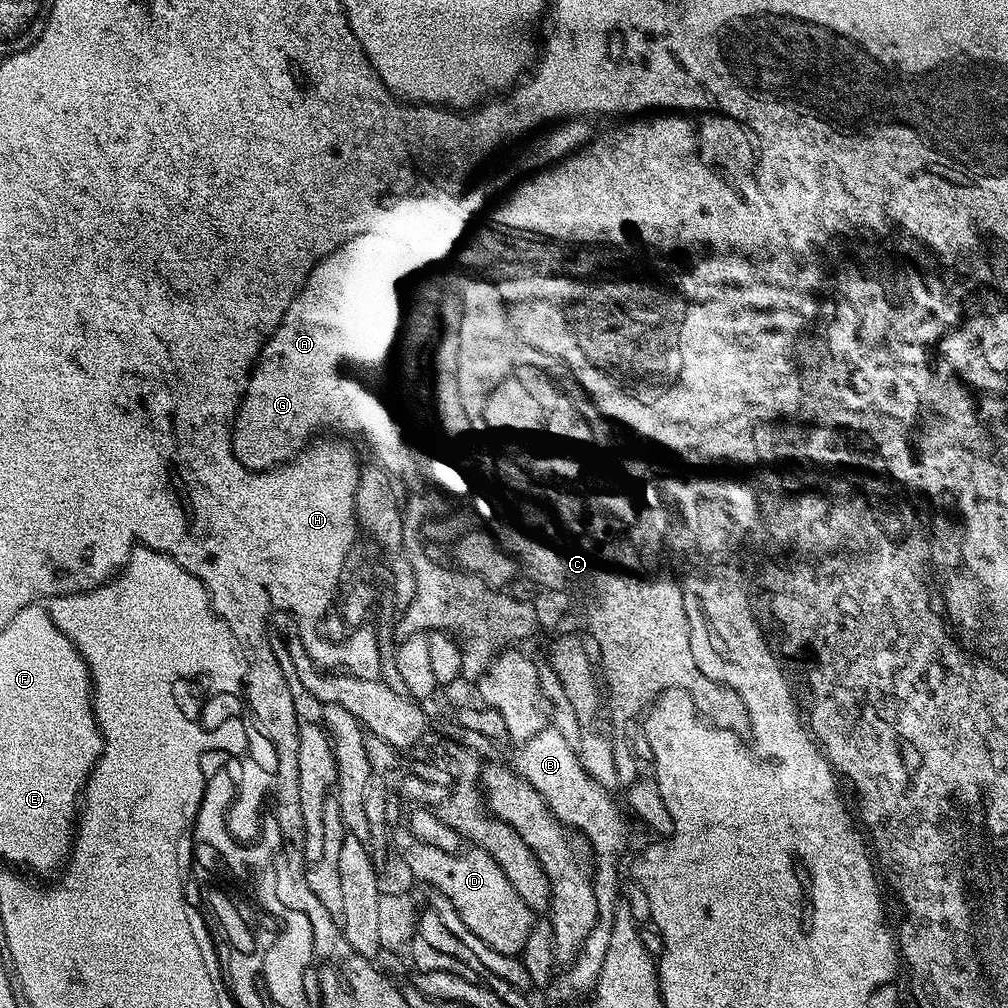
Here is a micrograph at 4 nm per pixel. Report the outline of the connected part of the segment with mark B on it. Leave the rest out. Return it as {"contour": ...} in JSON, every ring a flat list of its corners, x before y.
{"contour":[[554,726,549,732,529,736,521,744,524,745,521,746,520,753,516,756,514,771,519,776,523,776,526,782,530,782,530,786,534,786,534,790,538,790,538,794,542,794,542,798,548,804,548,807,552,809,561,825,569,826,568,824,573,824,582,835,588,836,589,841,602,840,610,842,611,848,617,854,623,853,623,848,628,844,628,824,624,821,619,806,612,801,613,793,604,789,586,771,581,760,581,753,576,748,575,750,572,749,571,742,560,733,560,728]]}

